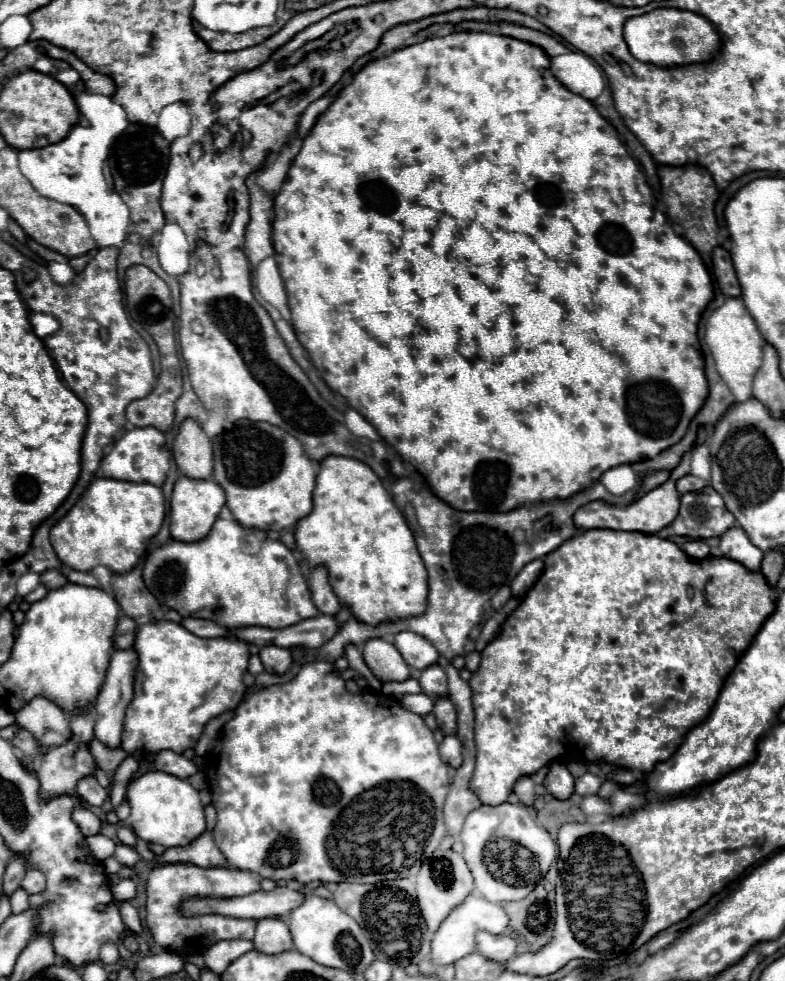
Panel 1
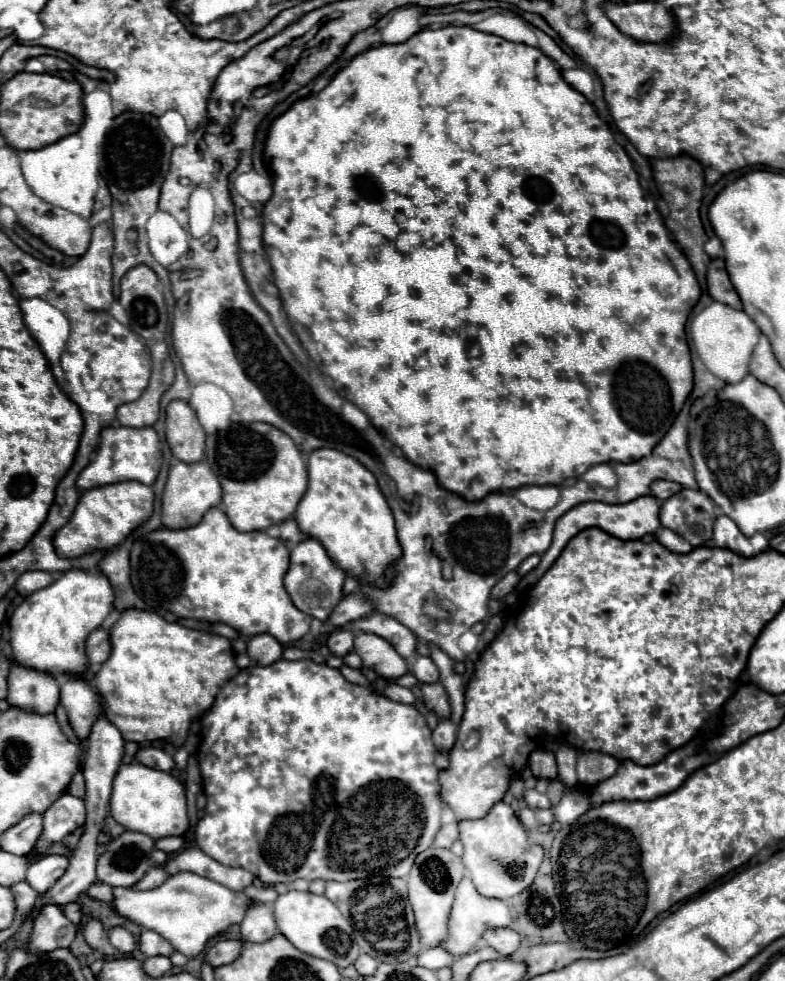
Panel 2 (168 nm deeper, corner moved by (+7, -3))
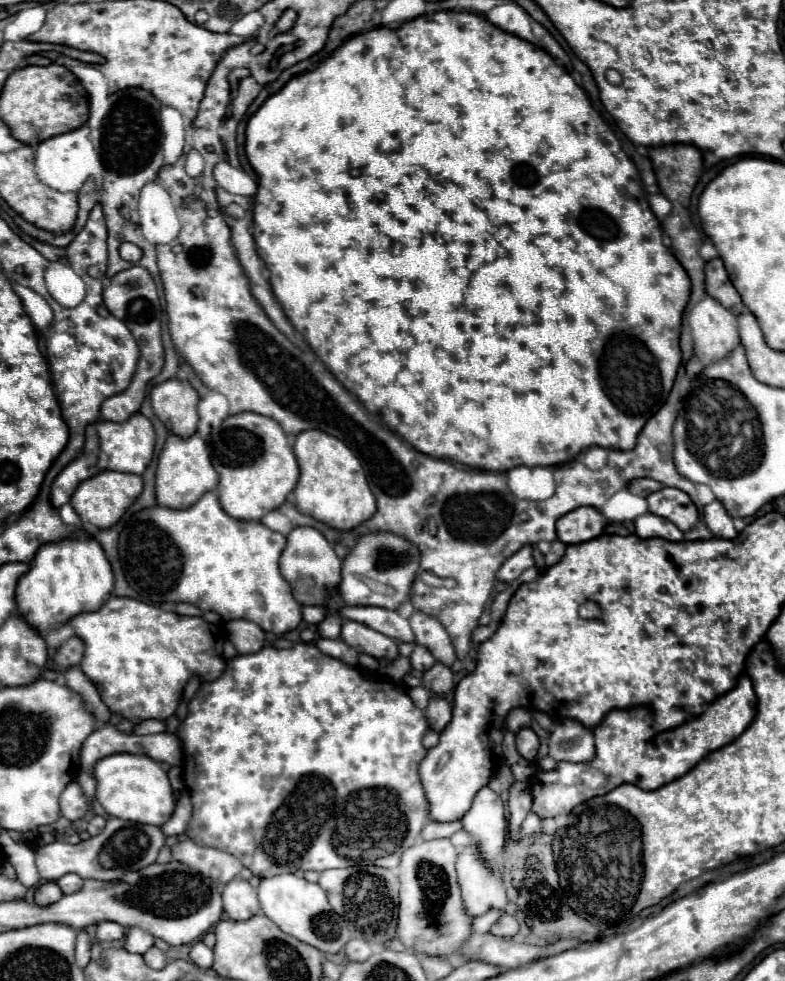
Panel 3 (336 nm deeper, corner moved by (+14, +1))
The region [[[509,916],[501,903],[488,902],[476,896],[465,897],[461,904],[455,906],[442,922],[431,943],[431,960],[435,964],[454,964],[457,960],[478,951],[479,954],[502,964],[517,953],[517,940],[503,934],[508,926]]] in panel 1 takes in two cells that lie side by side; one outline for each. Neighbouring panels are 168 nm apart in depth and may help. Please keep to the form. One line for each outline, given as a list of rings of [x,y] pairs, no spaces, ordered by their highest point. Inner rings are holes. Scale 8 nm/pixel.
[[[476,896],[465,897],[461,904],[455,906],[448,917],[442,922],[435,933],[431,943],[431,960],[435,964],[454,964],[457,960],[472,954],[477,946],[476,935],[480,931],[491,934],[503,934],[508,926],[509,916],[501,903],[488,902]]]
[[[480,931],[476,935],[477,946],[475,951],[502,964],[510,960],[517,953],[517,940],[508,934],[491,934]]]

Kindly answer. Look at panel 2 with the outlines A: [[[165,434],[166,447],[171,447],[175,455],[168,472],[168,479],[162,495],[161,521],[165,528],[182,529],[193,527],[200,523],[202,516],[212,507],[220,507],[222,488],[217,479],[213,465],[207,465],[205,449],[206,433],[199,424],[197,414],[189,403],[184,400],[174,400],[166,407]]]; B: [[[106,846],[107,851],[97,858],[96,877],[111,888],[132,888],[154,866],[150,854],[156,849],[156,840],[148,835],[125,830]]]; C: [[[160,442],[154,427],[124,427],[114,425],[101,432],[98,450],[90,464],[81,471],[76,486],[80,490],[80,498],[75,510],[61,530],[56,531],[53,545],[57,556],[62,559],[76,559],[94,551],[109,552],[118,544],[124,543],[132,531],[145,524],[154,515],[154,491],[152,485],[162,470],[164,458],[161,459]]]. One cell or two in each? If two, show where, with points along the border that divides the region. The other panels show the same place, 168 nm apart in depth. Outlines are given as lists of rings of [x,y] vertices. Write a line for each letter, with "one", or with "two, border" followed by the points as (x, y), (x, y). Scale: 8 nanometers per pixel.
A: two, border (205, 459), (199, 459), (192, 463), (187, 463), (181, 459), (175, 460)
B: one
C: two, border (151, 486), (138, 480), (122, 480), (120, 482), (100, 484), (81, 491)

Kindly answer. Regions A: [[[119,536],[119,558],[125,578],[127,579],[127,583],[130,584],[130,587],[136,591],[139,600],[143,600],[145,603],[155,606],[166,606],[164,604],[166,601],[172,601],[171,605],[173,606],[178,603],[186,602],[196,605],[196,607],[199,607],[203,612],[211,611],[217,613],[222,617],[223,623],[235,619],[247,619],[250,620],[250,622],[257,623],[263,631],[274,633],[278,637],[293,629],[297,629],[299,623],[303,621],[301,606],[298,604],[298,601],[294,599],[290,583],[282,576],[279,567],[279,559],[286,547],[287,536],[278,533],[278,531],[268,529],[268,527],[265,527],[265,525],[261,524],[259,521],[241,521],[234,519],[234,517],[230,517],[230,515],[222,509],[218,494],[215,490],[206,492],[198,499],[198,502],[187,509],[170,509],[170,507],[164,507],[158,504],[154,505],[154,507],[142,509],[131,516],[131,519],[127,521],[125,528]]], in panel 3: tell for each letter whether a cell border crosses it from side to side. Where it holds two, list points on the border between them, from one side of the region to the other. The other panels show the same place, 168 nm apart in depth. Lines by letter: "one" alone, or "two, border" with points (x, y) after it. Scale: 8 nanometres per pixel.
A: one

